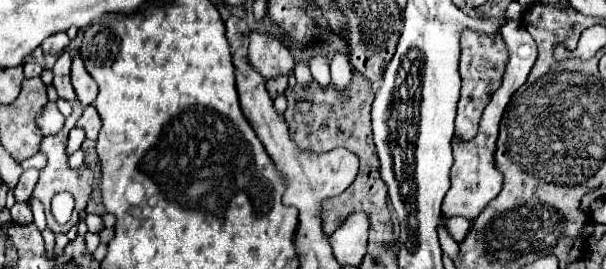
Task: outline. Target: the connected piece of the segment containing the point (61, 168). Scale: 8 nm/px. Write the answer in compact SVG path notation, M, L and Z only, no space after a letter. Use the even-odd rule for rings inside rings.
M75 99L75 101L73 101L73 113L67 117L65 127L63 127L57 135L53 135L53 137L43 137L41 147L39 147L39 151L47 155L47 165L39 171L39 181L37 181L37 187L35 187L33 195L35 195L37 199L43 201L43 205L45 205L45 215L47 215L47 225L49 225L55 233L59 233L59 231L61 231L61 233L67 233L69 227L73 227L73 225L81 219L83 209L85 209L85 205L87 205L87 201L89 201L89 195L91 195L91 185L93 185L93 175L91 175L91 171L85 169L85 167L81 167L81 171L69 171L69 167L67 167L67 157L65 157L67 133L69 133L71 127L75 127L75 121L81 117L81 113L83 113L83 105ZM53 189L59 189L59 193L61 193L61 191L69 191L69 193L73 193L73 197L75 197L73 219L67 221L65 225L57 223L55 217L53 217L53 213L51 213L51 199L53 199L53 195L57 195L57 193L53 193Z

